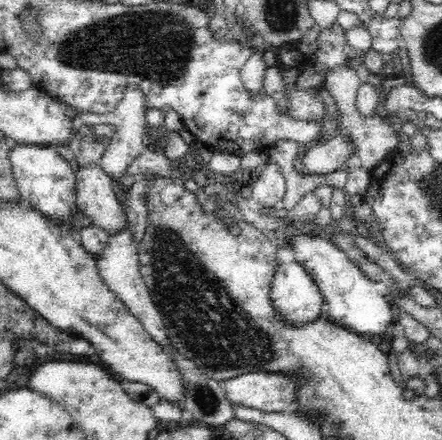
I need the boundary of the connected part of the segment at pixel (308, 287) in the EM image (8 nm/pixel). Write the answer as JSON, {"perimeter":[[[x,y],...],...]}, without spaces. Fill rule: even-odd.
{"perimeter":[[[296,261],[278,264],[269,294],[276,314],[293,326],[321,318],[326,307],[314,278]]]}

